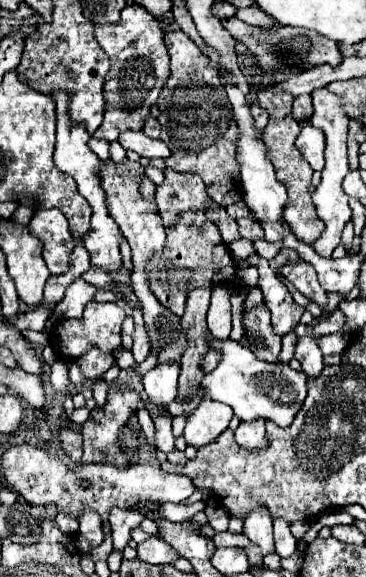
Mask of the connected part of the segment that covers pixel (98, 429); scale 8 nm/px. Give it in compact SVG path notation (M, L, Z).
M111 389L107 395L107 403L101 409L91 411L89 421L83 425L83 461L85 463L113 463L113 465L129 465L127 455L119 449L119 429L127 425L127 419L133 411L143 407L141 397L133 389Z

